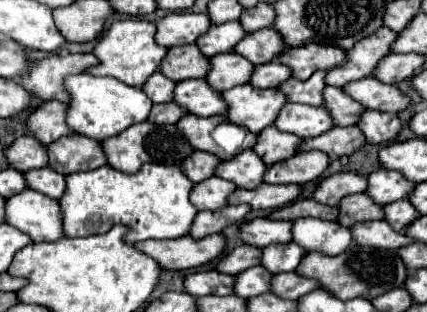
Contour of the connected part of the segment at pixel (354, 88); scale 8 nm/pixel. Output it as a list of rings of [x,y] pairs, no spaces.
[[[363,77],[347,83],[343,93],[361,103],[365,109],[377,109],[385,113],[399,113],[409,105],[409,99],[395,85],[379,83],[373,77]]]

